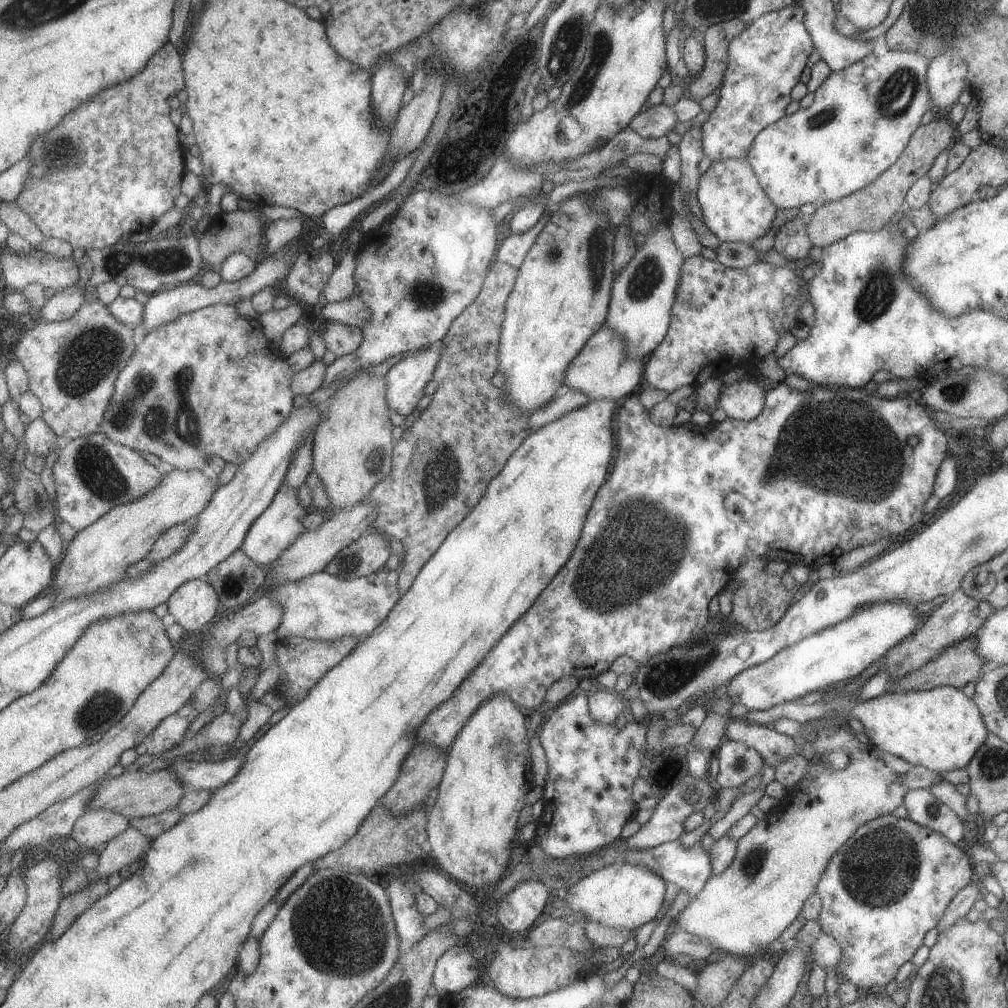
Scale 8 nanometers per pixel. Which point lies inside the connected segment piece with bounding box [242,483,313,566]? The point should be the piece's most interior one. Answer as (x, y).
(277, 529)

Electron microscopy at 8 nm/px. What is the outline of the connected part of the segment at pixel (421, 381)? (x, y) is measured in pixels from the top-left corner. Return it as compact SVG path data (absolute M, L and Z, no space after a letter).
M441 343L429 346L417 353L409 353L403 360L393 365L386 373L387 378L387 400L391 410L409 416L415 412L419 400L425 396L425 386L429 381L435 380L437 364L441 362Z

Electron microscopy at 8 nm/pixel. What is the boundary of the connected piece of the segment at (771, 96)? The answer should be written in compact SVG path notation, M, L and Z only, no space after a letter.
M797 2L755 18L727 46L727 68L716 92L718 102L701 124L701 152L710 161L745 158L753 138L785 114L790 90L800 82L814 48Z

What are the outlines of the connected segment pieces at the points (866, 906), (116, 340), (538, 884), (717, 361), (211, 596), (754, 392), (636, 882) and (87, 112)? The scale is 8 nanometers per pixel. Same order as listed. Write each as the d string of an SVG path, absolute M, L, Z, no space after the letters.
M881 815L877 818L870 820L859 826L845 842L843 846L829 858L829 862L826 864L823 874L819 877L817 881L816 893L820 898L821 910L819 911L818 923L821 929L822 934L828 934L830 937L833 937L837 944L841 946L841 960L837 964L835 970L838 973L839 977L842 980L853 983L853 986L856 986L857 989L866 989L866 990L881 990L894 978L899 967L907 960L910 960L911 956L915 954L915 950L922 945L921 940L923 940L923 935L927 930L936 926L939 922L939 918L943 916L945 908L949 906L951 899L963 888L971 882L973 864L968 855L966 855L960 848L955 844L951 844L945 836L941 836L939 832L931 832L919 824L909 819L896 818L893 815Z
M95 299L85 302L81 310L69 320L45 321L45 324L39 324L23 332L12 357L22 363L29 380L28 390L42 402L43 420L66 442L102 432L101 422L115 394L115 382L129 364L129 360L132 360L139 341L140 336L134 326L117 320L108 305Z
M523 880L496 904L498 922L513 935L529 931L543 914L549 891L552 890L541 880Z
M701 254L685 258L679 270L667 334L644 360L643 385L671 393L680 386L688 385L694 389L697 384L705 384L709 378L720 378L735 366L747 366L747 370L752 372L761 358L773 354L781 334L801 325L798 308L803 300L810 302L807 281L801 278L800 273L785 266L757 261L745 268L729 268Z
M206 578L193 579L179 586L167 602L169 612L184 630L207 633L213 618L222 614L222 602L215 587Z
M743 378L731 385L725 385L719 393L717 406L731 419L748 421L755 418L764 403L764 391L757 386L757 378Z
M611 864L583 877L573 888L564 892L570 911L583 912L588 920L609 928L633 930L659 914L663 906L666 882L647 870L633 864Z
M167 42L147 64L147 68L143 68L143 72L135 74L134 78L129 78L117 86L111 86L107 90L103 90L101 94L97 94L95 98L89 98L85 102L85 106L73 110L73 114L69 114L69 118L65 118L65 122L49 132L43 134L41 140L37 138L29 150L29 158L33 160L33 168L29 172L29 178L25 182L25 190L21 192L17 198L17 204L35 221L41 232L46 237L59 238L71 244L73 248L83 248L85 251L89 248L105 248L109 245L116 245L122 241L127 234L135 234L145 229L150 229L165 212L169 212L171 208L175 208L177 196L181 194L181 182L185 175L185 148L179 142L179 128L171 122L171 98L177 96L181 90L186 88L185 69L183 66L183 57L179 54L179 50L170 42Z

